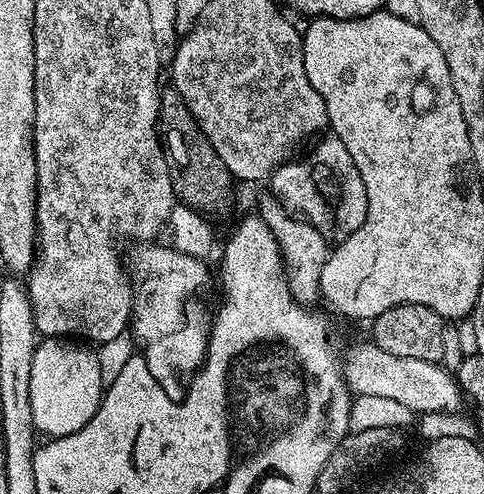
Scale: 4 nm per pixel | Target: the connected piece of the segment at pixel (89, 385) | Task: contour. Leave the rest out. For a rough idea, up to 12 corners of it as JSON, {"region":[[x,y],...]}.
{"region":[[44,338],[30,364],[41,435],[78,432],[100,407],[95,349]]}

